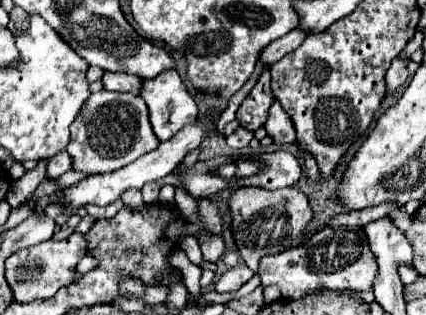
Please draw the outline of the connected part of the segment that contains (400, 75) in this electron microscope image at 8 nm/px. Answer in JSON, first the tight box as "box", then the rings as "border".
{"box":[385,57,407,95],"border":[[[397,57],[397,59],[391,63],[391,67],[389,67],[387,75],[385,75],[387,95],[391,95],[395,89],[399,89],[399,87],[407,81],[407,67],[405,67],[405,61],[407,61],[407,59]]]}

